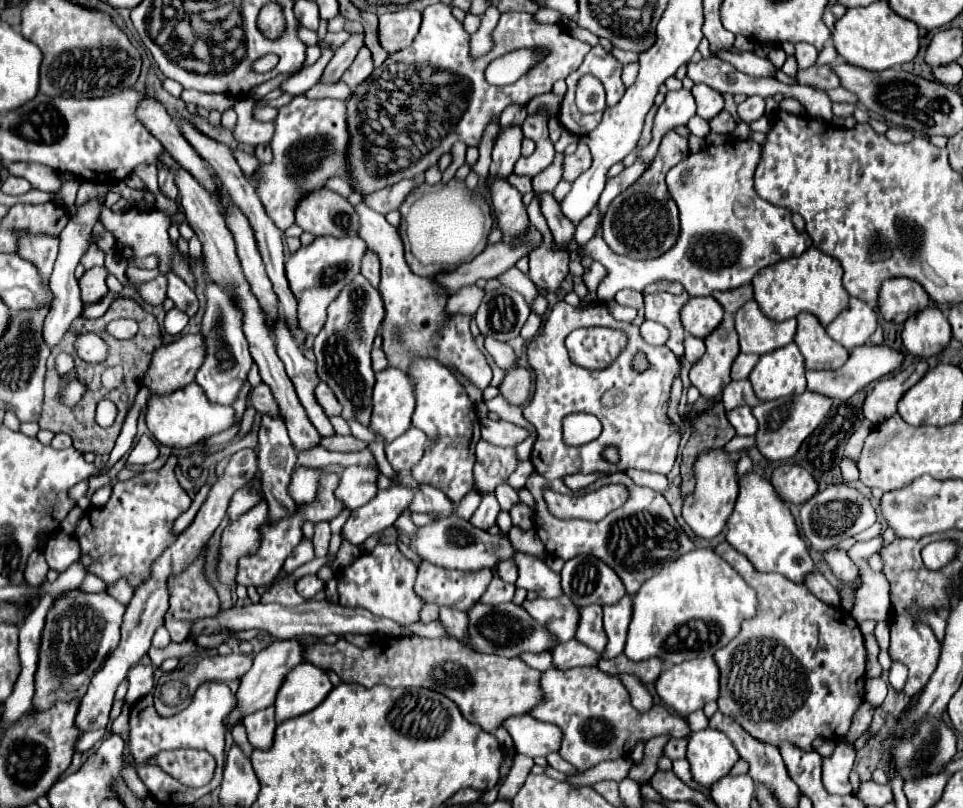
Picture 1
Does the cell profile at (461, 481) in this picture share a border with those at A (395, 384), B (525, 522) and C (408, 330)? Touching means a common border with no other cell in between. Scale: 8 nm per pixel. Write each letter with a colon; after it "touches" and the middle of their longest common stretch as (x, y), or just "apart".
A: touches (414, 396)
B: apart
C: touches (432, 358)

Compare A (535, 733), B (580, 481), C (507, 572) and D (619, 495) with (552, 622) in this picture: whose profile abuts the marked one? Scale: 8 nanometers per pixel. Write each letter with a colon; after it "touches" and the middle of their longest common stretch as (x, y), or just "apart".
A: apart
B: apart
C: apart
D: apart

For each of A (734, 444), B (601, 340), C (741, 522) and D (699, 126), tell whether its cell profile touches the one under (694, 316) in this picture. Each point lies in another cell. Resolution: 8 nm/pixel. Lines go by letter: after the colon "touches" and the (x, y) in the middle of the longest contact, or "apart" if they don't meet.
A: apart
B: apart
C: apart
D: apart

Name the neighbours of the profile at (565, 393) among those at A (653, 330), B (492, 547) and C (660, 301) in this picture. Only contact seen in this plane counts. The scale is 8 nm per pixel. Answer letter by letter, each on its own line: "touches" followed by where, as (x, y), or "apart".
A: touches (648, 342)
B: apart
C: touches (672, 351)

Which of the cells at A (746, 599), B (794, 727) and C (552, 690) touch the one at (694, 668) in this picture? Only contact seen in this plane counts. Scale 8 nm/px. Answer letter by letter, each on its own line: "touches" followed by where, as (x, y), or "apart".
A: touches (689, 659)
B: touches (719, 676)
C: touches (673, 711)

